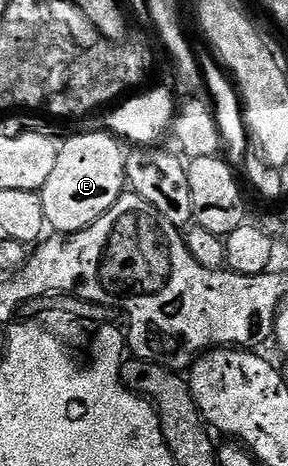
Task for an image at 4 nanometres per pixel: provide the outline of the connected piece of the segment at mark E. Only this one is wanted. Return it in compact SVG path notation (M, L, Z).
M102 129L74 135L59 146L56 169L52 169L42 195L47 224L55 232L69 233L92 225L124 194L126 155L121 146L117 138Z

